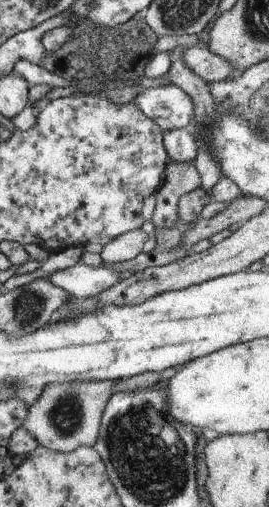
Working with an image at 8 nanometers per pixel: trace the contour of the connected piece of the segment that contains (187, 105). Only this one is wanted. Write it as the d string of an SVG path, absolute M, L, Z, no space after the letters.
M174 85L143 88L130 102L163 133L188 128L193 116L190 96Z

